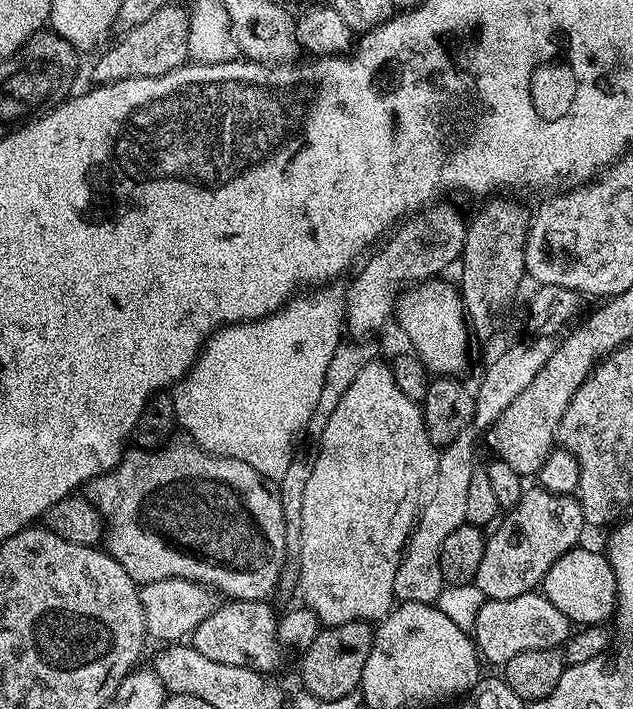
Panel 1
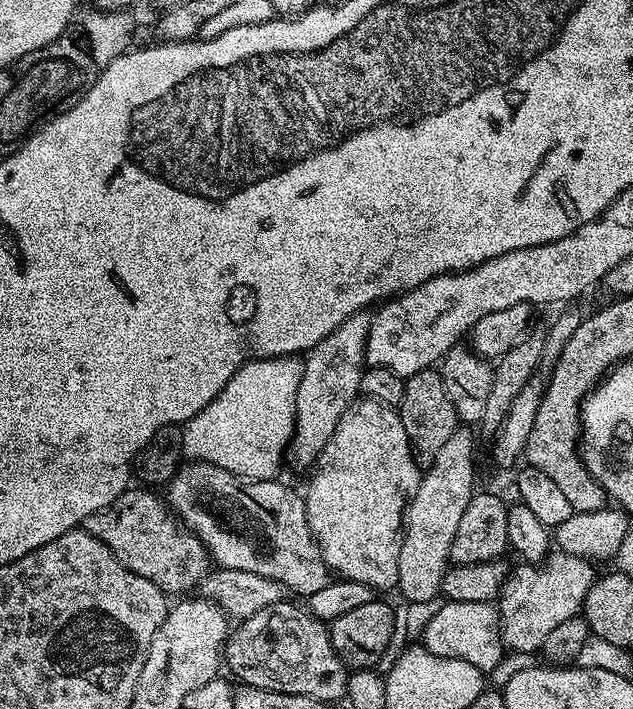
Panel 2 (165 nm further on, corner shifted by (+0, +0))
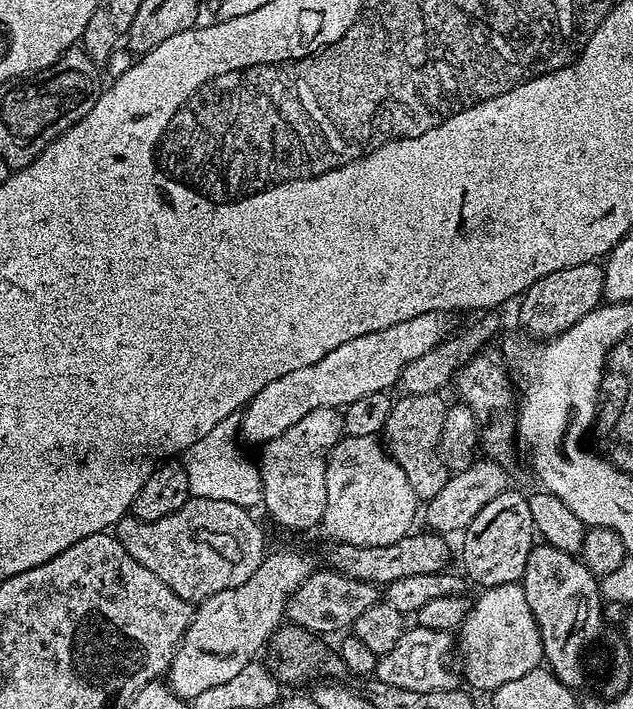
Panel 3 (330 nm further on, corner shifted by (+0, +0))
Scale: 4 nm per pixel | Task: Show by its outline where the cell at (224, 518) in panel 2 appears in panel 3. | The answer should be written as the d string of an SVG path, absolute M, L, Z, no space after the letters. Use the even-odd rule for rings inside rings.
M413 530L408 535L398 538L390 546L350 546L349 544L329 543L328 549L324 552L324 560L329 569L333 572L341 572L350 578L358 578L362 582L370 582L377 586L387 586L390 582L398 582L398 578L411 578L414 574L434 574L445 571L448 564L448 544L443 535L431 530Z

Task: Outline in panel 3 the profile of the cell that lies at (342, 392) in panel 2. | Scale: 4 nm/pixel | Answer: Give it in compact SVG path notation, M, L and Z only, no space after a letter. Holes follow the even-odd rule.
M335 408L310 410L306 418L286 434L263 445L258 459L262 478L263 511L272 515L276 524L292 532L304 532L321 523L326 510L326 466L332 448L344 436L344 417Z

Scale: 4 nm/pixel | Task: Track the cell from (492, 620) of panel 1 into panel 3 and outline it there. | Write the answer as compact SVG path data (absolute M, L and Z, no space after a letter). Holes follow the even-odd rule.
M419 626L409 627L398 638L398 646L376 661L375 679L415 692L447 692L455 689L458 672L454 667L454 636Z

